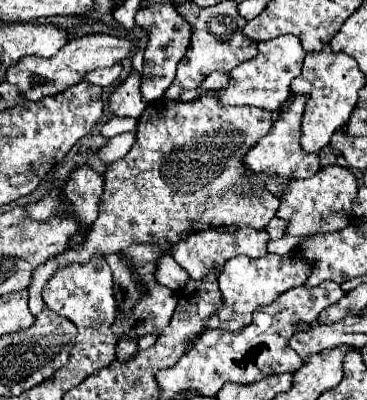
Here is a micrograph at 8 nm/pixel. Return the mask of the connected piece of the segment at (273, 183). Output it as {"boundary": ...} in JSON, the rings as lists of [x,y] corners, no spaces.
{"boundary":[[[296,95],[296,101],[292,105],[284,105],[284,109],[280,111],[280,119],[272,125],[270,133],[262,137],[260,143],[254,149],[250,149],[250,153],[246,155],[246,165],[250,171],[270,175],[266,181],[266,187],[276,197],[282,197],[286,193],[290,181],[312,177],[320,169],[318,155],[316,153],[306,155],[300,149],[300,121],[302,121],[304,101],[306,101],[304,95]]]}

